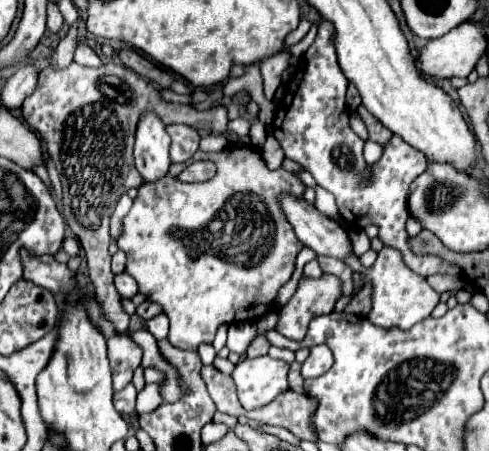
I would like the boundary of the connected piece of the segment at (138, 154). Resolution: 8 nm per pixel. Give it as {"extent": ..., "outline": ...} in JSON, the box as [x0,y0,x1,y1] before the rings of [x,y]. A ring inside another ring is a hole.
{"extent":[135,112,169,182],"outline":[[[145,112],[137,124],[135,136],[135,168],[145,182],[157,182],[169,172],[169,144],[165,124],[155,112]]]}

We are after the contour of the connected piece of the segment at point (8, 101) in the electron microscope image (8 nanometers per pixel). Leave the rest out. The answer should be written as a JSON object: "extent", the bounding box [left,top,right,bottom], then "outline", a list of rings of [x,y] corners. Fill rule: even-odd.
{"extent":[1,64,39,108],"outline":[[[21,64],[19,70],[7,80],[7,84],[1,90],[1,102],[5,108],[19,108],[21,102],[33,94],[37,88],[39,70],[33,64]]]}

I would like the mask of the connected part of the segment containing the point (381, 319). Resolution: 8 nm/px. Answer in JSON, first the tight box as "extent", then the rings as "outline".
{"extent":[343,246,439,330],"outline":[[[384,246],[369,270],[361,268],[361,264],[357,262],[355,256],[343,258],[343,262],[347,262],[353,270],[361,272],[365,276],[363,282],[371,282],[373,284],[373,308],[371,308],[371,312],[369,312],[367,318],[375,326],[407,330],[413,324],[425,320],[433,312],[433,308],[437,306],[437,302],[439,302],[439,294],[427,284],[427,280],[423,276],[411,272],[403,264],[401,254],[397,250],[391,250],[391,248]]]}

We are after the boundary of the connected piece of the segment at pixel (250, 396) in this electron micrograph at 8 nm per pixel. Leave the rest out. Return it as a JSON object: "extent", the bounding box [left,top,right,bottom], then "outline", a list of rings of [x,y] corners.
{"extent":[231,356,289,410],"outline":[[[261,356],[261,358],[243,358],[235,372],[231,374],[239,400],[245,410],[259,408],[263,404],[268,404],[281,392],[288,390],[286,381],[289,364],[275,360],[271,356]]]}

